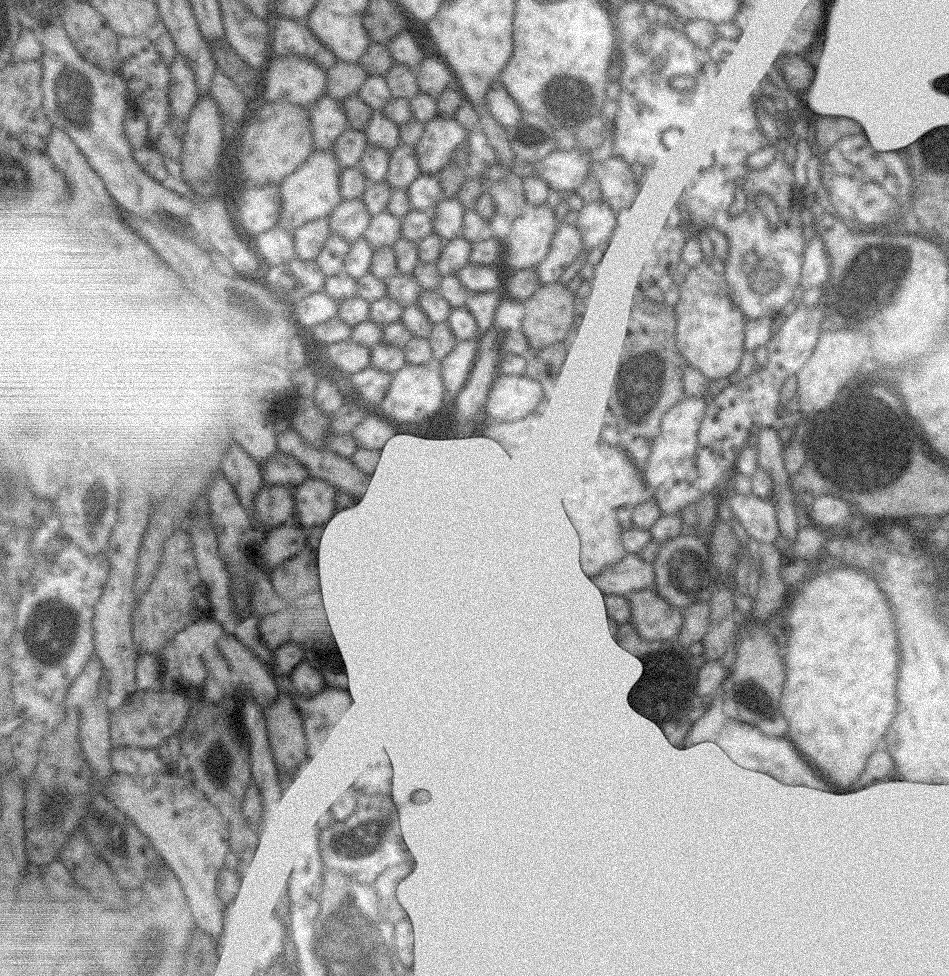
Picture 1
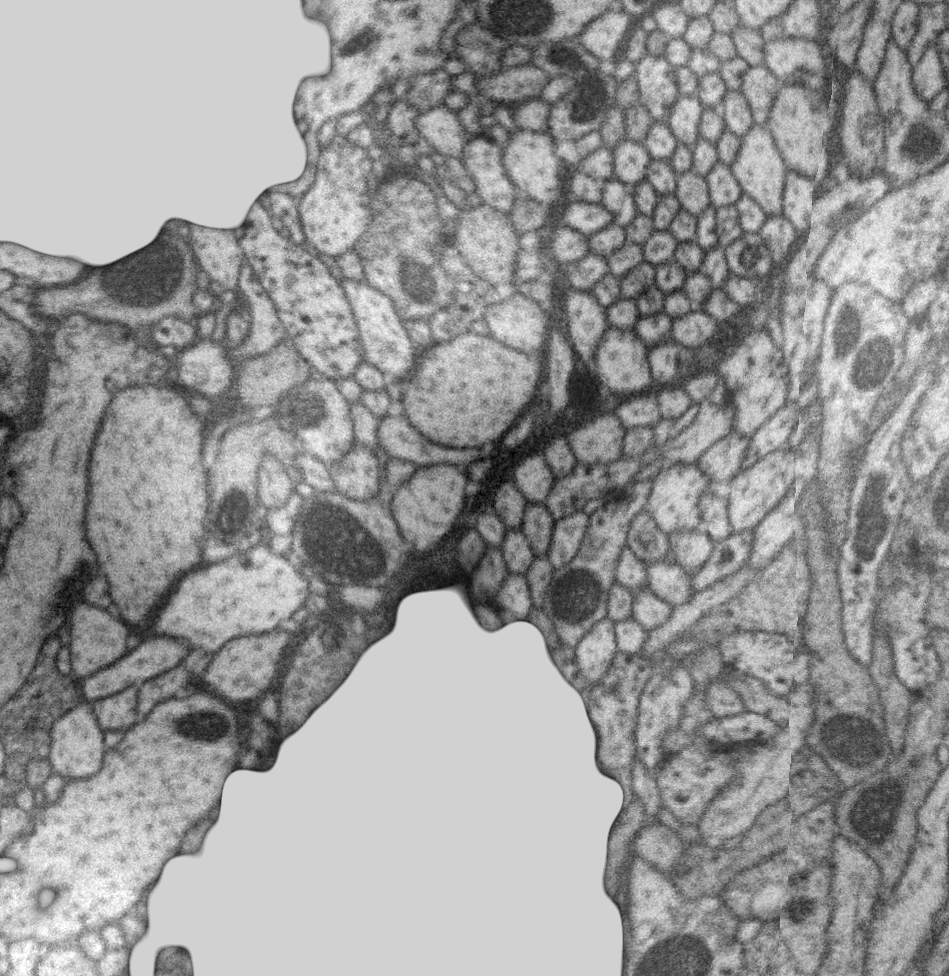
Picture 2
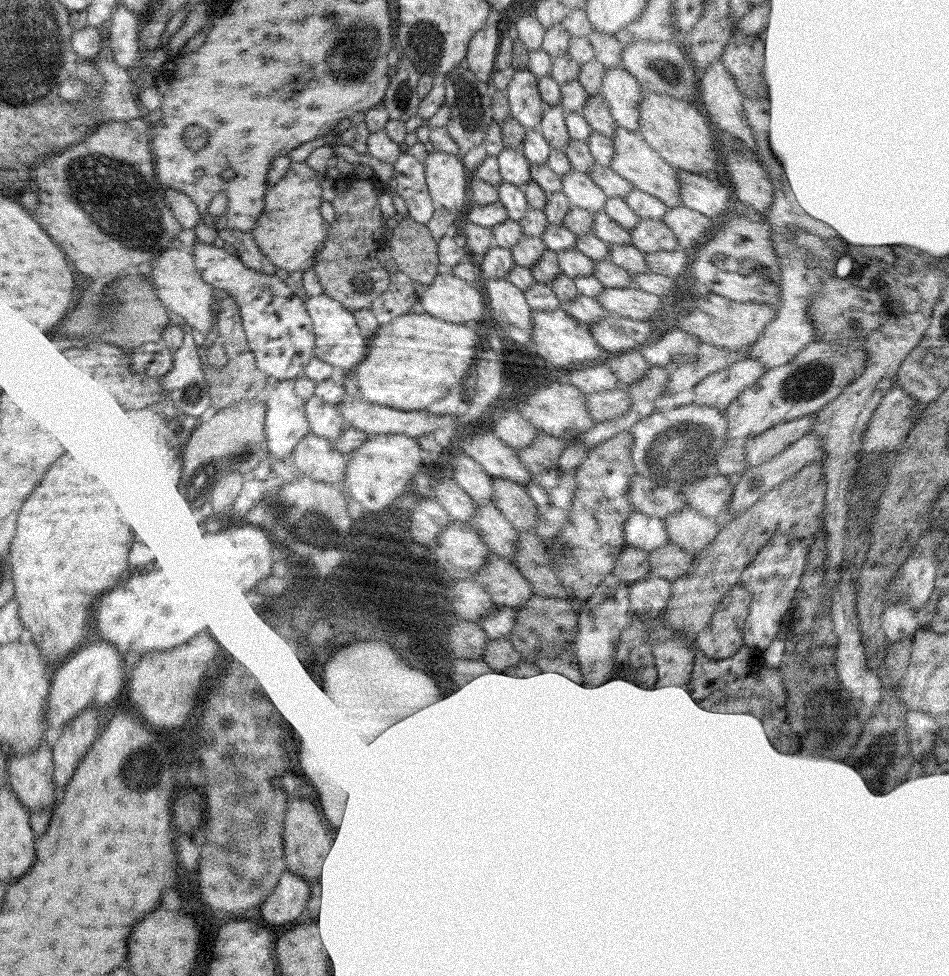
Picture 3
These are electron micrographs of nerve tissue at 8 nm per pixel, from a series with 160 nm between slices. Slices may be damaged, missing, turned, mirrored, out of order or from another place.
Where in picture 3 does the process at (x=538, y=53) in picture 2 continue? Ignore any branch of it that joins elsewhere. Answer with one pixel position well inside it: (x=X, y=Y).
(x=471, y=106)

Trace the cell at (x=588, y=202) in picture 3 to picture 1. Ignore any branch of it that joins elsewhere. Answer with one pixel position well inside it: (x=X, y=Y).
(x=383, y=230)

